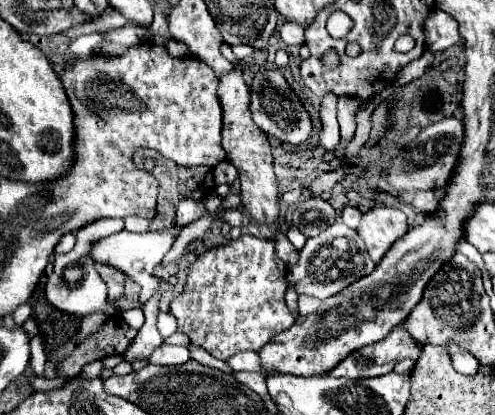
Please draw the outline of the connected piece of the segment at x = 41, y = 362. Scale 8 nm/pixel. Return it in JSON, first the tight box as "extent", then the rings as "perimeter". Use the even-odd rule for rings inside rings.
{"extent":[30,335,46,377],"perimeter":[[[36,335],[30,341],[30,369],[34,371],[36,377],[44,377],[44,365],[46,365],[46,355],[44,355],[42,337]]]}

